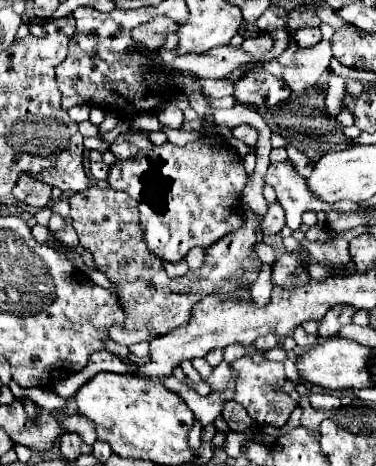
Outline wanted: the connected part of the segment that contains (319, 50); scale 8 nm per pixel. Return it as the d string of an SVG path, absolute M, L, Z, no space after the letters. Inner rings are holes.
M328 24L320 26L322 40L308 48L298 48L294 52L294 66L284 68L282 78L292 88L294 94L302 94L316 86L318 78L328 70L328 64L332 60L330 52L330 38L328 34L334 34L334 28Z

